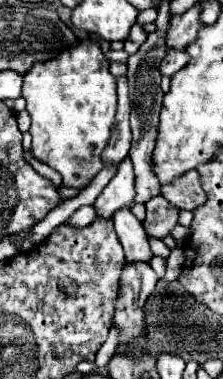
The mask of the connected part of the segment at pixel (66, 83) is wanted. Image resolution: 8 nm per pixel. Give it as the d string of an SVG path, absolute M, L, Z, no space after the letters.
M80 41L68 53L60 53L52 61L34 65L24 75L22 97L28 103L28 113L32 117L32 155L34 159L46 163L62 175L62 185L70 189L84 189L92 183L98 171L104 167L102 151L112 137L112 123L116 115L116 77L108 71L108 59L100 51L96 41Z

